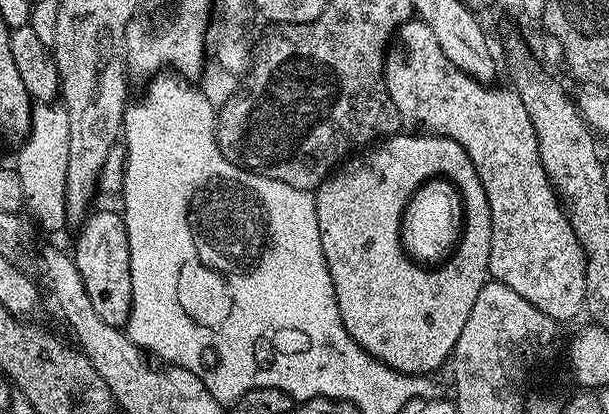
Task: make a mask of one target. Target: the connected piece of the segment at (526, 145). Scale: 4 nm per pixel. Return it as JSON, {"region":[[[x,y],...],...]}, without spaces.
{"region":[[[417,17],[410,19],[408,23],[401,24],[397,28],[396,35],[393,36],[393,42],[385,57],[385,88],[391,97],[391,101],[399,109],[402,124],[406,128],[416,129],[421,133],[441,135],[444,139],[455,141],[459,145],[463,145],[467,157],[471,157],[471,165],[475,165],[475,173],[487,193],[487,205],[491,209],[490,276],[496,282],[507,285],[507,289],[515,289],[515,293],[519,293],[519,297],[523,297],[523,301],[531,301],[531,305],[535,305],[535,309],[547,313],[547,317],[551,317],[558,324],[564,325],[568,319],[575,318],[579,313],[582,314],[585,311],[585,290],[587,289],[585,254],[571,229],[569,218],[565,215],[565,209],[557,197],[557,192],[554,191],[551,181],[543,169],[543,161],[539,157],[539,141],[535,137],[535,125],[531,125],[531,117],[527,117],[527,105],[523,105],[523,101],[519,98],[517,92],[512,89],[496,91],[496,86],[483,84],[479,80],[473,79],[467,73],[460,71],[447,59],[446,54],[440,49],[439,42],[436,41],[435,35],[431,33],[428,25],[421,22]]]}

